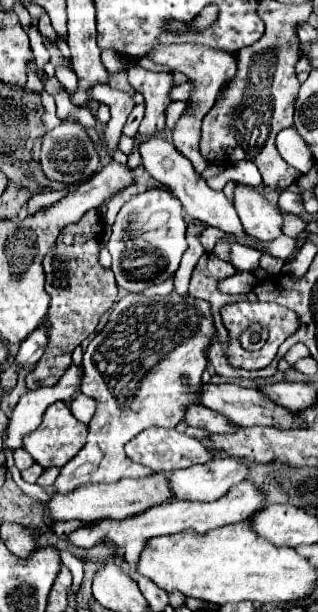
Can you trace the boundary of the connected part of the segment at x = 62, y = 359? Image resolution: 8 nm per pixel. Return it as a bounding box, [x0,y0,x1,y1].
[25,209,117,389]

